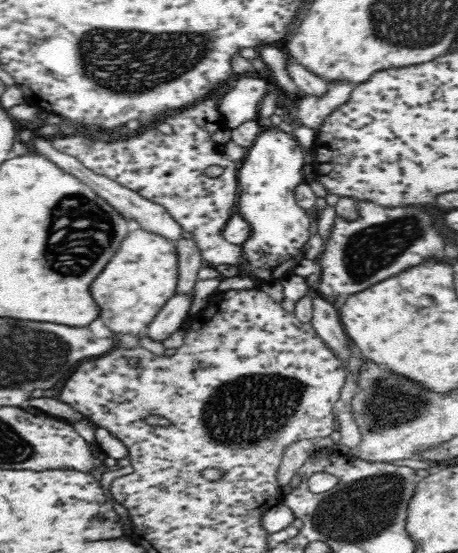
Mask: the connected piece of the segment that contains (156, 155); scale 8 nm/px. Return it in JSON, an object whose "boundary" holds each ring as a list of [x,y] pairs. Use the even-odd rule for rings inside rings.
{"boundary":[[[220,93],[206,96],[182,109],[164,112],[161,119],[172,127],[172,133],[164,134],[155,126],[133,131],[127,138],[108,139],[92,134],[76,132],[53,138],[58,151],[74,156],[81,167],[87,167],[96,175],[103,175],[116,183],[138,192],[142,197],[164,206],[168,213],[182,225],[184,231],[195,233],[202,256],[214,266],[220,263],[235,265],[248,271],[241,246],[226,241],[222,229],[236,211],[239,189],[240,163],[228,158],[222,146],[214,141],[214,133],[228,129],[226,118],[220,112]],[[208,167],[222,167],[221,175],[207,176]]]}

